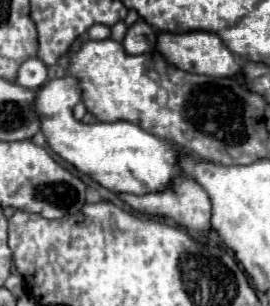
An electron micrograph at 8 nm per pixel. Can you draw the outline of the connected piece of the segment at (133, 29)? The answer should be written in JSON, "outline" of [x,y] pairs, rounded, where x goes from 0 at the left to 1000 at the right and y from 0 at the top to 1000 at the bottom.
{"outline":[[[507,69],[500,82],[478,88],[478,101],[456,127],[456,154],[463,154],[463,173],[478,173],[478,180],[522,180],[522,173],[574,167],[581,101],[567,88],[552,88],[537,69]]]}

